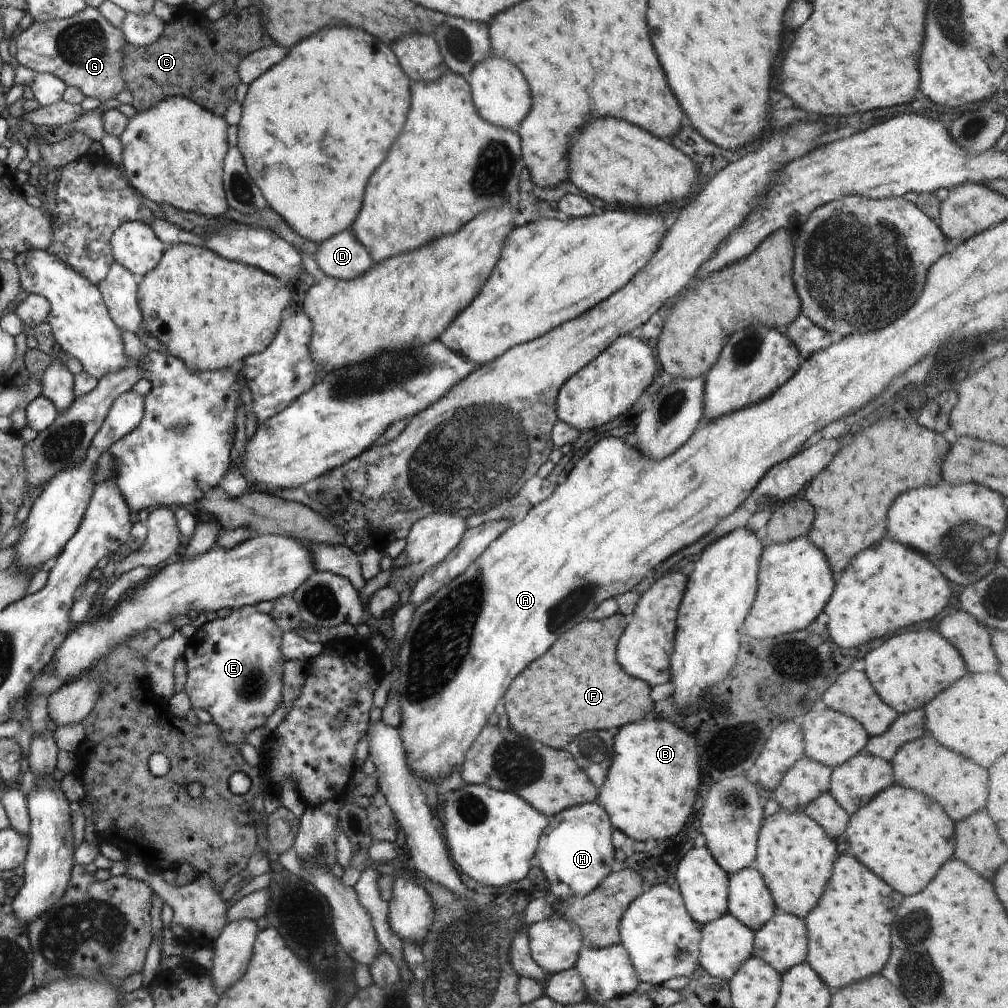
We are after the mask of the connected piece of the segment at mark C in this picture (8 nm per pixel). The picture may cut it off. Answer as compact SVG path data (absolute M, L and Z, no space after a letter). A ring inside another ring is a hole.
M178 6L174 20L164 23L164 29L158 40L149 47L133 47L127 52L127 67L124 68L126 88L132 91L132 106L136 111L146 111L167 97L179 95L215 116L222 117L235 102L235 92L242 83L237 74L238 64L253 51L275 45L261 24L261 13L256 6L230 10L218 21L210 21L204 11Z

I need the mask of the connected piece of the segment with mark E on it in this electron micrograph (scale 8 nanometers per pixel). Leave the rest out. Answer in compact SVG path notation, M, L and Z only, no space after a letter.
M255 605L231 611L226 618L218 617L212 622L201 624L198 631L186 639L181 658L188 667L188 680L183 692L190 697L192 707L210 713L212 722L221 729L227 743L240 748L242 742L246 742L246 736L256 728L264 727L266 720L281 706L283 667L286 661L281 652L283 631L271 614L260 612Z

